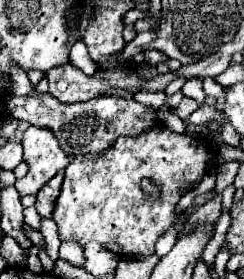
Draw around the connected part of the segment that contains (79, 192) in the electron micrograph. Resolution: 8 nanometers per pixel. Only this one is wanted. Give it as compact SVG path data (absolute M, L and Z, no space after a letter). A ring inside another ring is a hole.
M165 124L153 126L153 130L139 136L121 136L101 154L75 156L65 168L61 194L53 208L59 238L63 242L75 240L81 246L99 242L121 258L151 256L157 238L171 226L183 224L183 216L177 212L183 186L199 184L207 168L213 168L213 160L215 152L203 138L177 134ZM143 178L161 184L163 194L159 200L143 200Z

